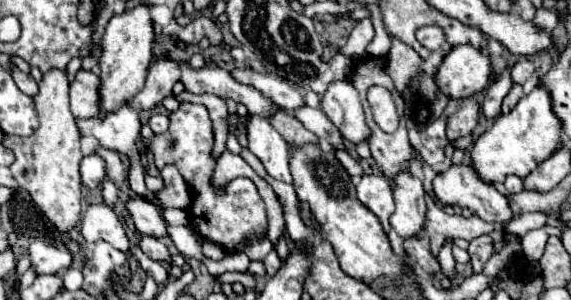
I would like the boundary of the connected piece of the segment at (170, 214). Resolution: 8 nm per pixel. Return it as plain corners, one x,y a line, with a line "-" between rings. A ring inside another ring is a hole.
167,208
167,210
163,212
163,216
165,216
165,220
167,220
169,224
173,224
173,226
187,224
187,212
185,212
185,210

